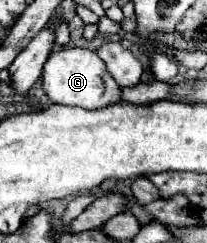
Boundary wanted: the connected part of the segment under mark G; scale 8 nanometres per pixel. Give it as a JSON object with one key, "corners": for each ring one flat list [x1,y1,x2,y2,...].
{"corners":[[65,45,61,49,53,49,53,53,49,53,47,57,47,63,43,65,43,91,51,103,77,105,83,109,99,109,117,103,121,87,107,73,103,61,97,57,95,51]]}

